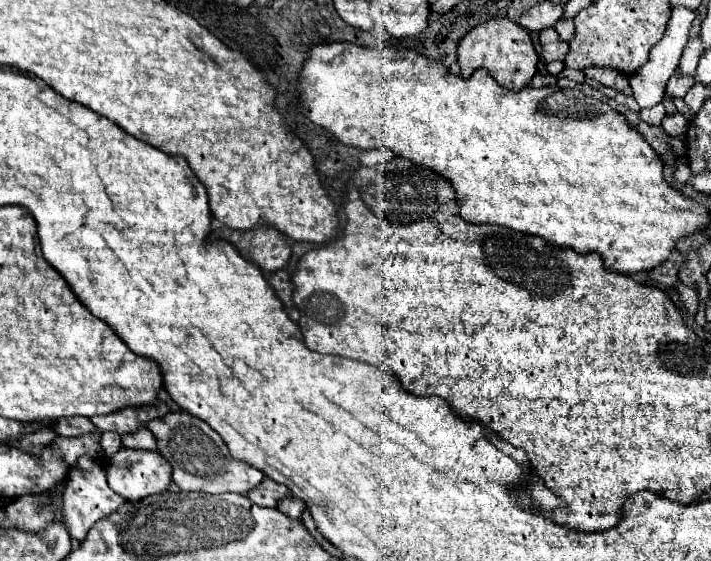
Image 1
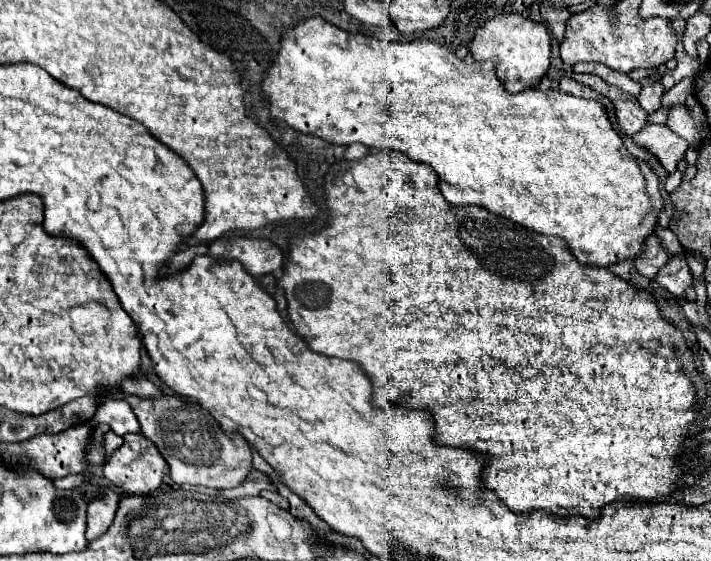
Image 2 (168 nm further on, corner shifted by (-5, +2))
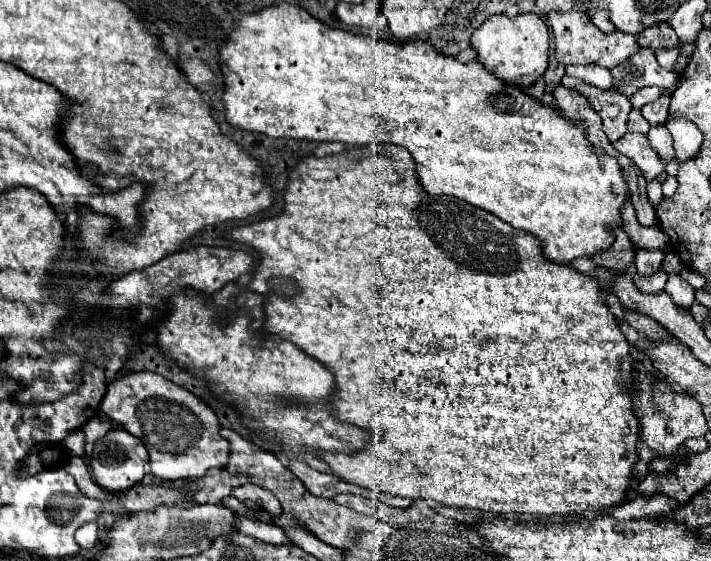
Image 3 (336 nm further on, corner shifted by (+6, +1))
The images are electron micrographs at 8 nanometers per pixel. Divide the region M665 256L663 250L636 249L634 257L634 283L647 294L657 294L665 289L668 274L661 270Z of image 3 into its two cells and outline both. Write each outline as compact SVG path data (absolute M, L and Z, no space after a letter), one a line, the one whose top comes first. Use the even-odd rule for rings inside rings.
M645 248L636 249L633 270L643 276L649 276L657 270L661 270L661 264L665 256L663 250L649 250Z
M633 270L632 274L634 283L647 294L657 294L665 289L668 274L665 274L663 270L657 270L657 272L653 272L649 276L638 274L635 270Z

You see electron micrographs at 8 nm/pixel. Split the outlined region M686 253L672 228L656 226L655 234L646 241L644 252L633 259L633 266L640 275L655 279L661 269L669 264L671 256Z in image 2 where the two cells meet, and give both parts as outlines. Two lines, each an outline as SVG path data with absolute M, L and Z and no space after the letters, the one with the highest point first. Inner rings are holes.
M656 226L655 234L658 238L661 238L664 247L666 247L671 256L686 253L684 247L680 244L678 236L676 233L673 233L672 228L667 229L665 227Z
M656 234L650 235L646 241L644 252L637 259L633 259L633 266L640 275L648 279L655 279L661 269L669 264L671 254L664 247L661 238Z

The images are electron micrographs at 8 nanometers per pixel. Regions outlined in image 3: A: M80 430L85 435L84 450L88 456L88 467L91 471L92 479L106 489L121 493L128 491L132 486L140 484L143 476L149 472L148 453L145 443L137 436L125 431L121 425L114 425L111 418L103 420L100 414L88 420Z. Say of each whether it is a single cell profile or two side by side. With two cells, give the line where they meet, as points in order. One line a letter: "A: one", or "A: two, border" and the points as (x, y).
A: two, border (113, 424), (110, 429), (93, 443), (93, 453), (90, 459)

